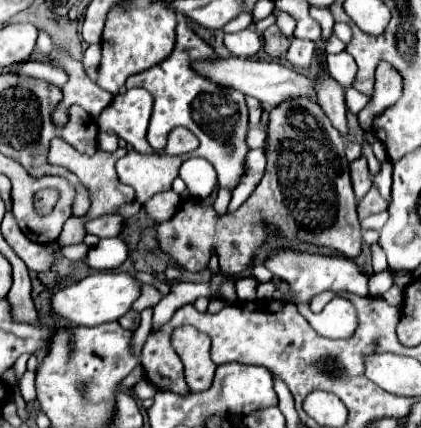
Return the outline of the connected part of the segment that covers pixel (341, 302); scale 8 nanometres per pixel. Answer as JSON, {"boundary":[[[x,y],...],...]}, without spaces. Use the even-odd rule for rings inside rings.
{"boundary":[[[337,295],[333,301],[325,305],[321,313],[313,313],[309,305],[303,305],[303,303],[299,303],[297,309],[311,323],[311,327],[323,337],[331,337],[331,339],[351,337],[353,331],[357,329],[355,307],[345,297]]]}

